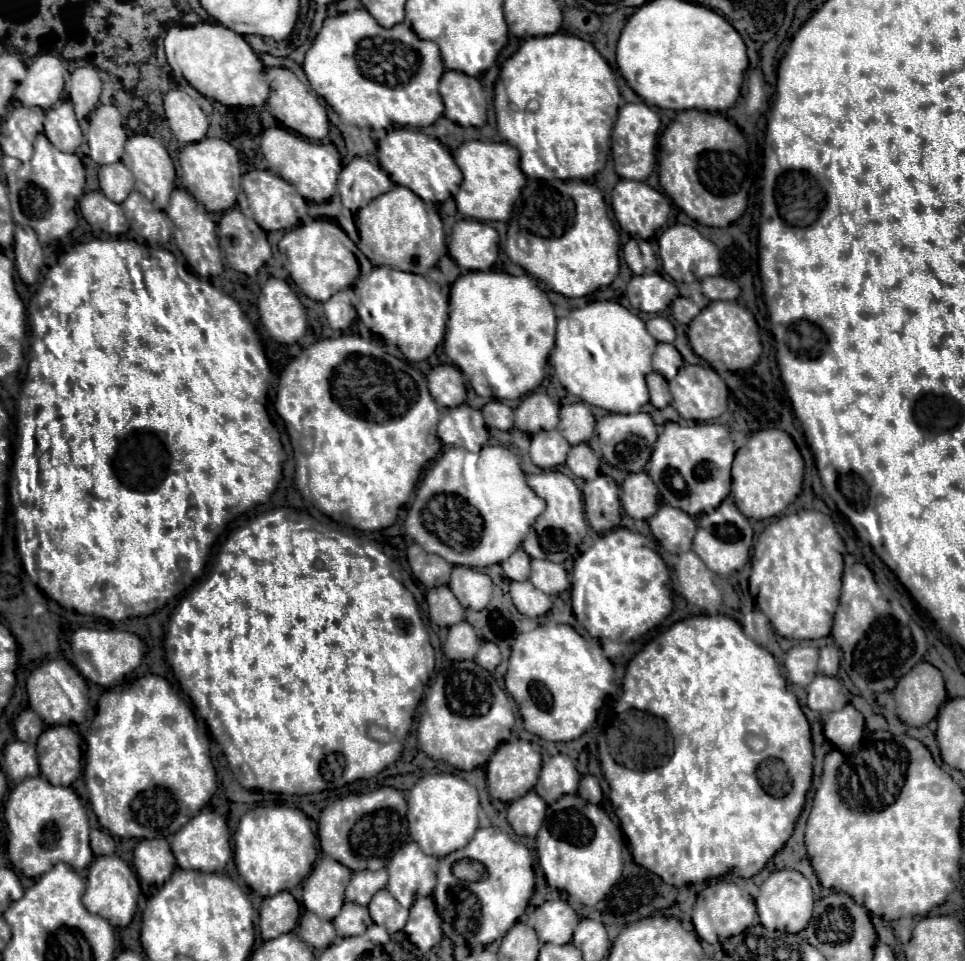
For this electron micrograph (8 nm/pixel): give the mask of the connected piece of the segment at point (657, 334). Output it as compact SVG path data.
M662 316L648 320L648 322L646 322L646 328L648 328L648 332L650 332L658 342L674 342L674 338L676 338L676 330L674 330L672 322L666 320L666 318L662 318Z

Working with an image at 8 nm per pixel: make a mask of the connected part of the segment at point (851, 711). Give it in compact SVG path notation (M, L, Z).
M852 704L824 716L824 734L840 752L848 752L852 746L856 746L862 732L864 718Z

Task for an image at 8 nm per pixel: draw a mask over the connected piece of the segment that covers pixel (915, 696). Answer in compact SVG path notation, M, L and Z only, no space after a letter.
M928 662L916 664L894 688L898 718L908 726L926 726L946 700L944 680L938 668Z

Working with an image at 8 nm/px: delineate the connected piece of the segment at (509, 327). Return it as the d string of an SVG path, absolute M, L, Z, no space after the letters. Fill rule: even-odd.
M495 269L470 271L452 284L444 352L480 396L516 400L538 388L545 377L543 368L548 364L554 334L554 308L546 292L526 274L510 276Z

